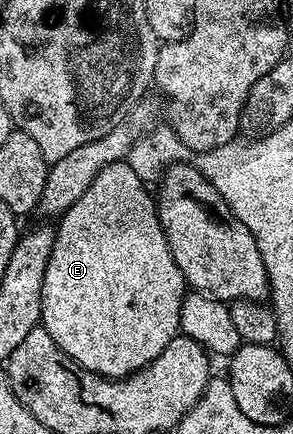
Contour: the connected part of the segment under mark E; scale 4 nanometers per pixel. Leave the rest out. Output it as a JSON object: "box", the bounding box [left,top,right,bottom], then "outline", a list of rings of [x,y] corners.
{"box":[40,161,186,379],"outline":[[[121,161],[114,165],[106,165],[106,169],[102,169],[102,173],[98,173],[98,177],[94,177],[94,181],[90,181],[90,187],[86,189],[86,193],[82,193],[82,197],[78,197],[78,201],[74,201],[74,205],[70,205],[70,209],[59,216],[57,223],[60,224],[55,224],[54,227],[56,233],[54,249],[50,249],[50,261],[46,265],[46,273],[42,277],[40,321],[46,329],[46,333],[50,333],[50,337],[54,337],[54,345],[58,345],[58,349],[62,349],[62,353],[66,353],[77,365],[107,379],[125,379],[135,371],[141,371],[156,360],[158,353],[162,353],[162,349],[166,349],[166,345],[170,345],[172,338],[181,334],[180,314],[186,294],[184,274],[174,261],[174,253],[170,253],[166,233],[162,233],[162,225],[156,212],[156,200],[153,192],[148,192],[148,187],[149,184],[140,179],[138,173],[134,173],[134,169],[130,169],[128,162]]]}

